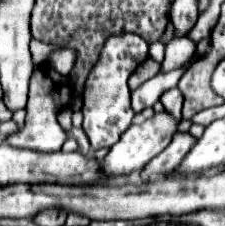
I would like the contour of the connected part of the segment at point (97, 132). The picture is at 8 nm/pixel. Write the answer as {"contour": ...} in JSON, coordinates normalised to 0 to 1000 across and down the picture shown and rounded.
{"contour":[[[547,146],[547,155],[493,155],[449,235],[431,279],[413,288],[378,394],[369,394],[369,571],[404,624],[404,659],[458,659],[493,650],[529,624],[529,606],[564,580],[564,562],[591,535],[591,482],[573,456],[573,385],[564,350],[573,332],[627,288],[644,261],[662,261],[662,190],[627,173],[600,146]]]}

